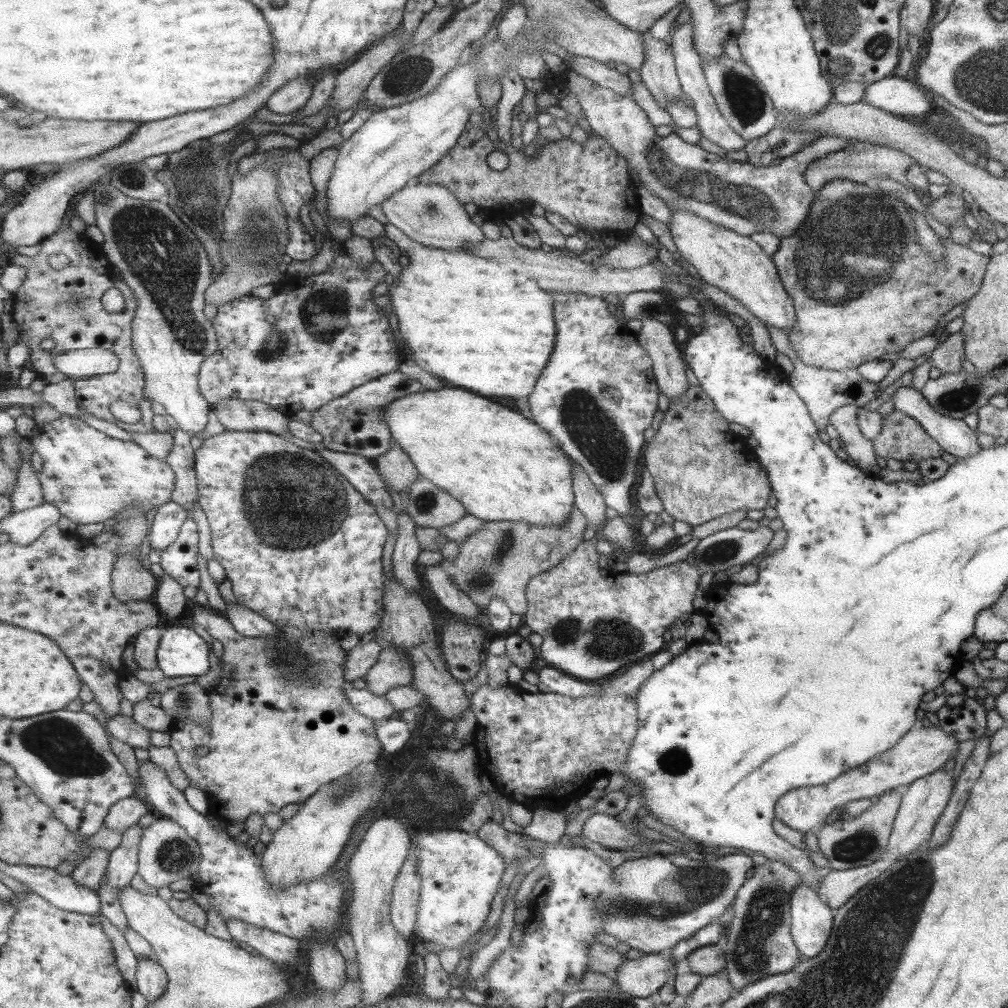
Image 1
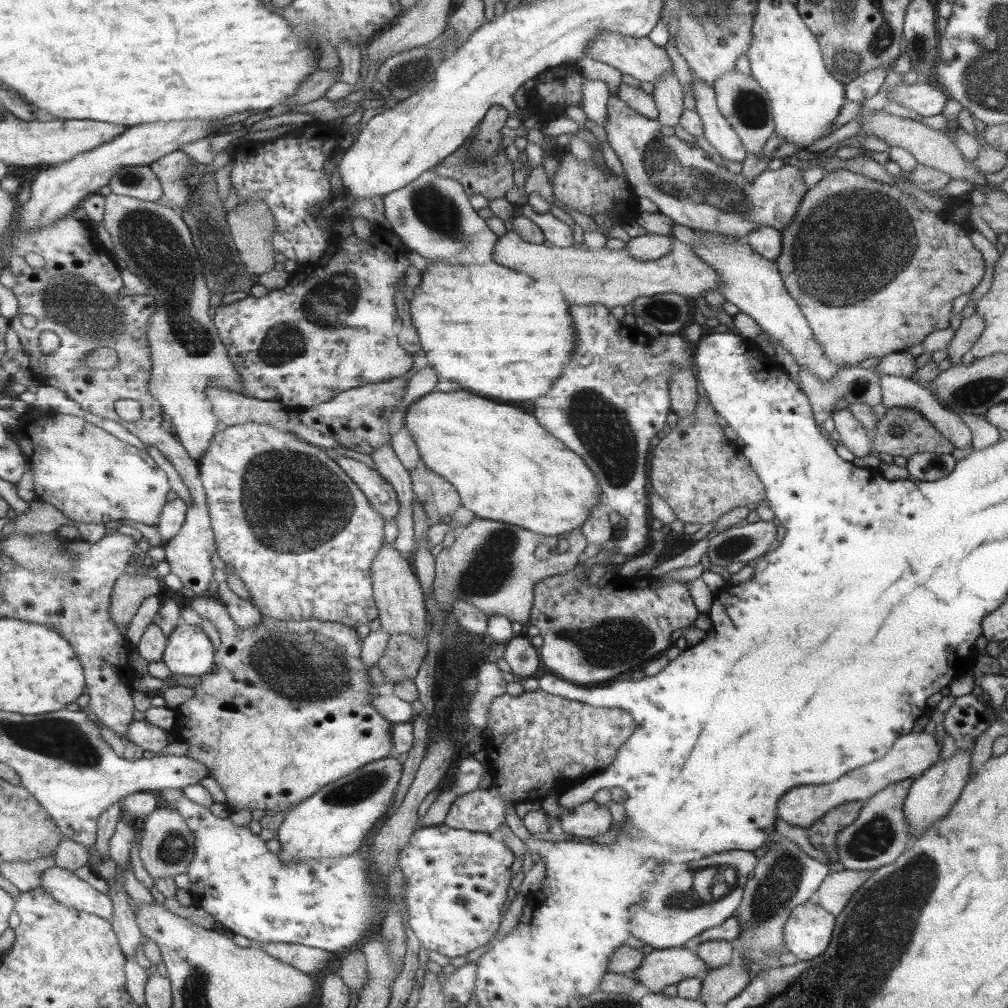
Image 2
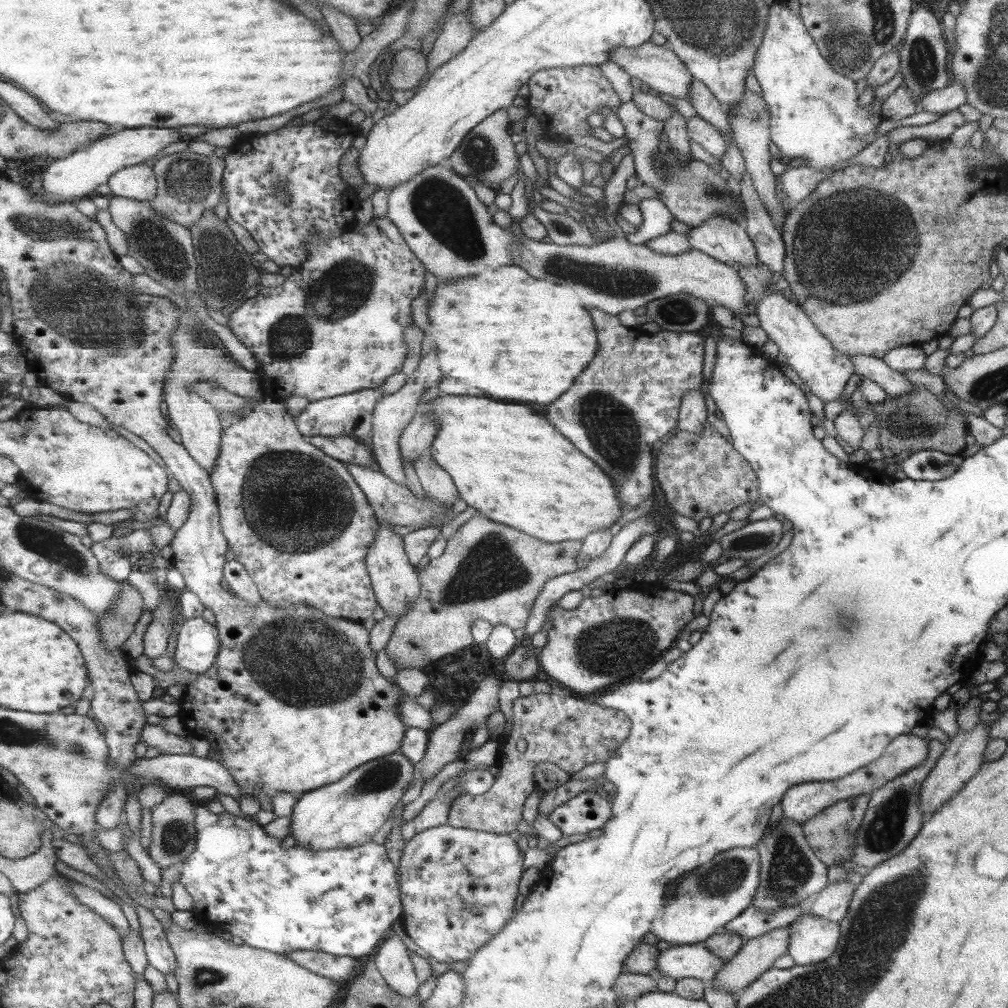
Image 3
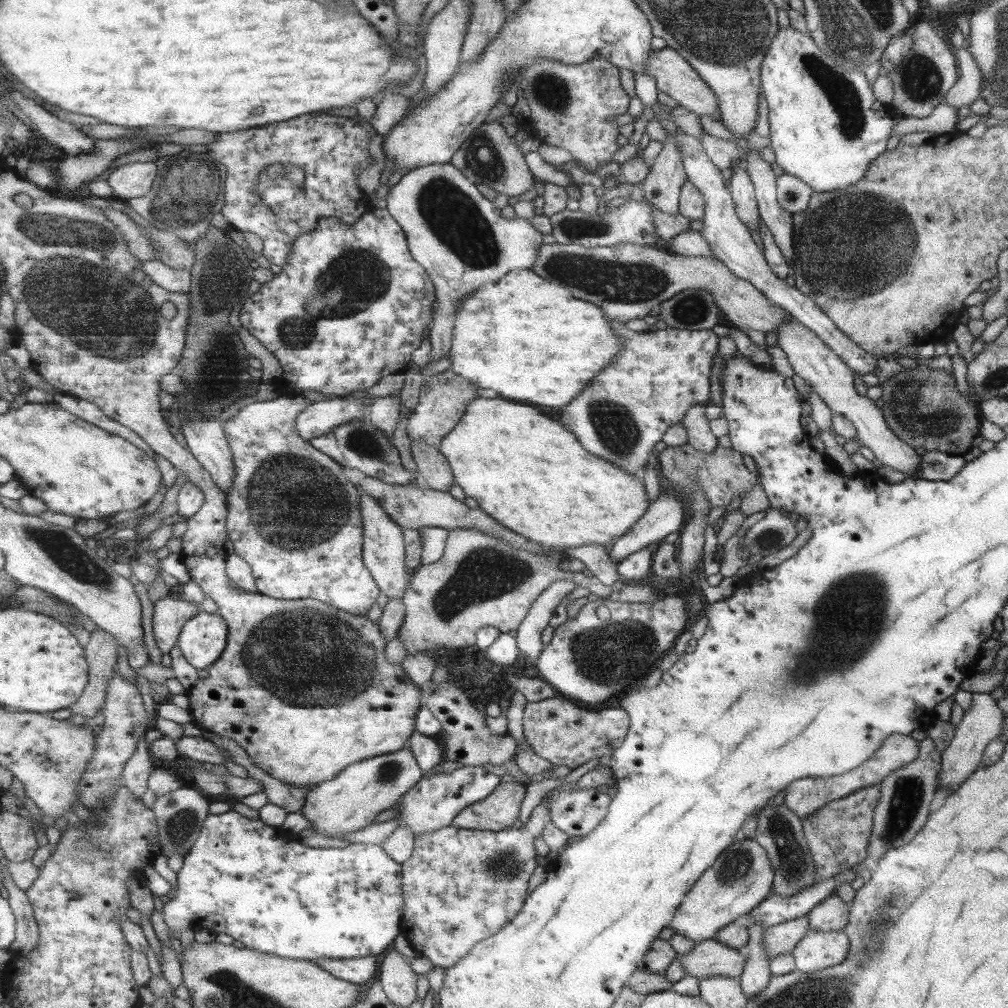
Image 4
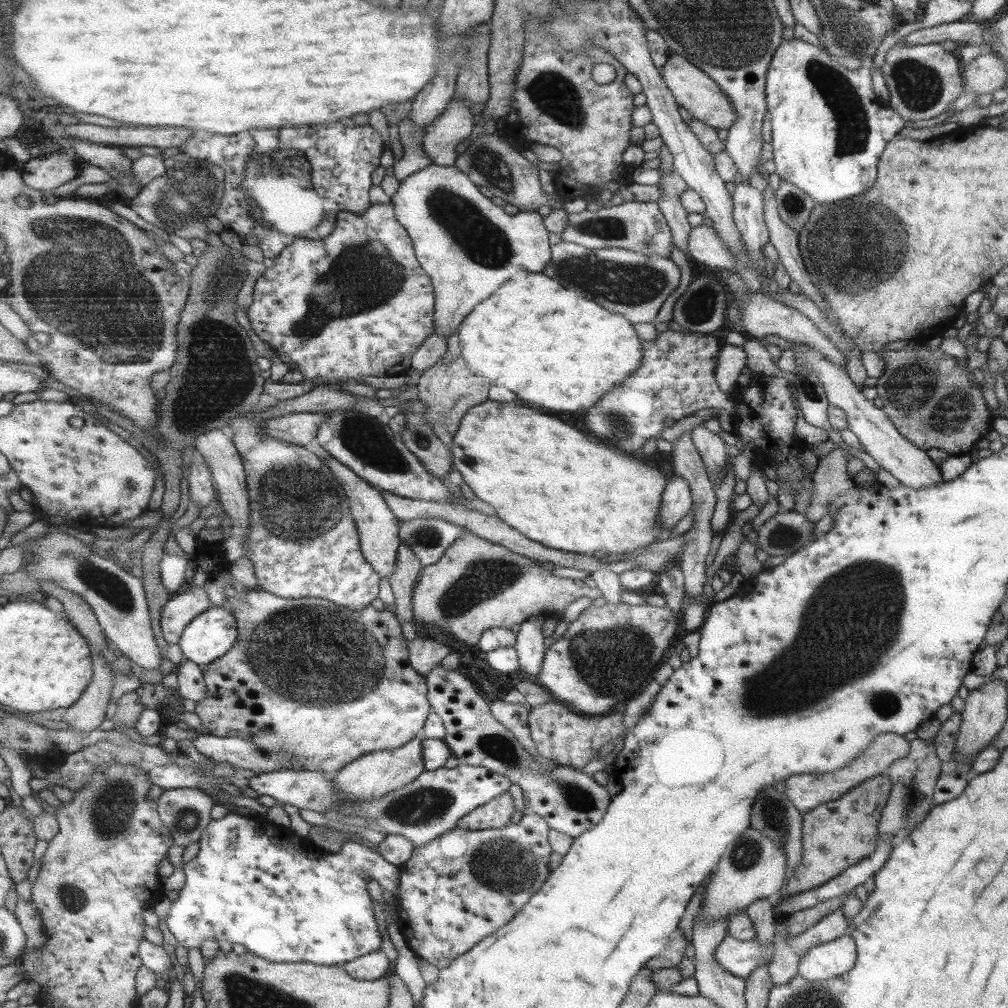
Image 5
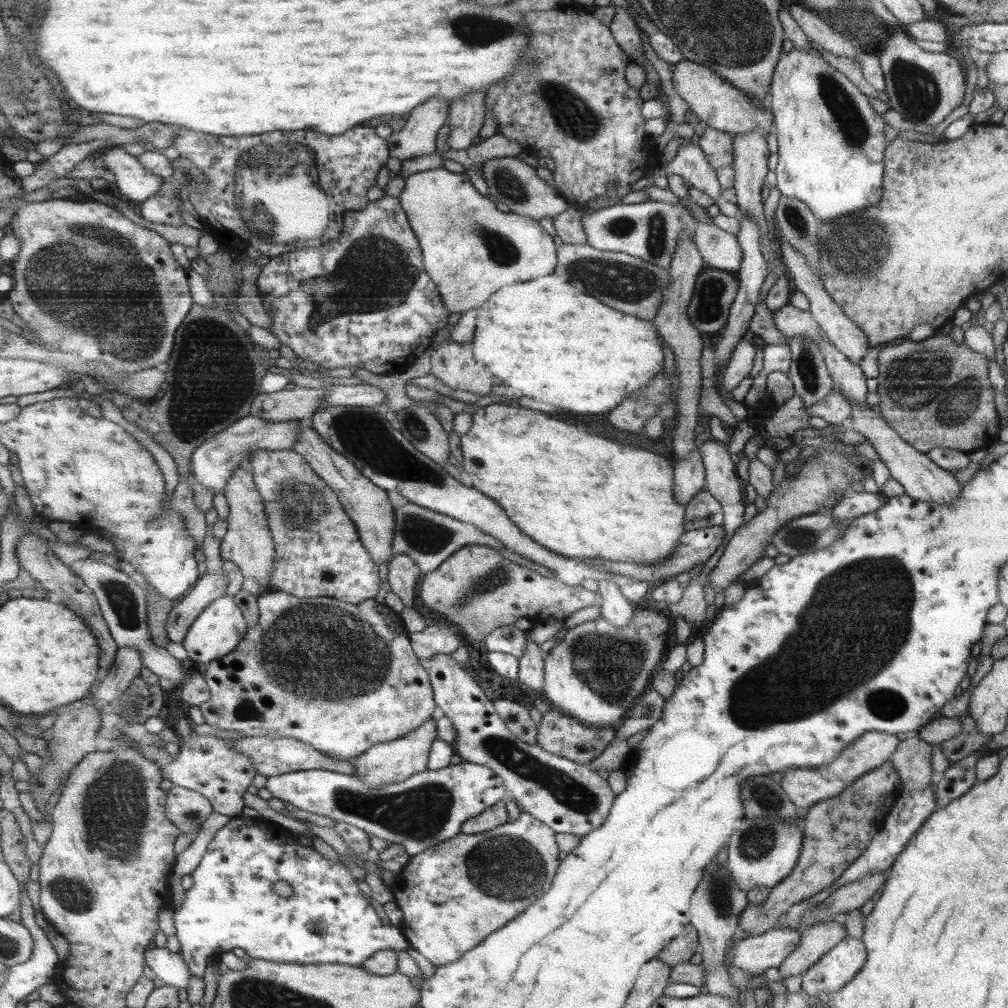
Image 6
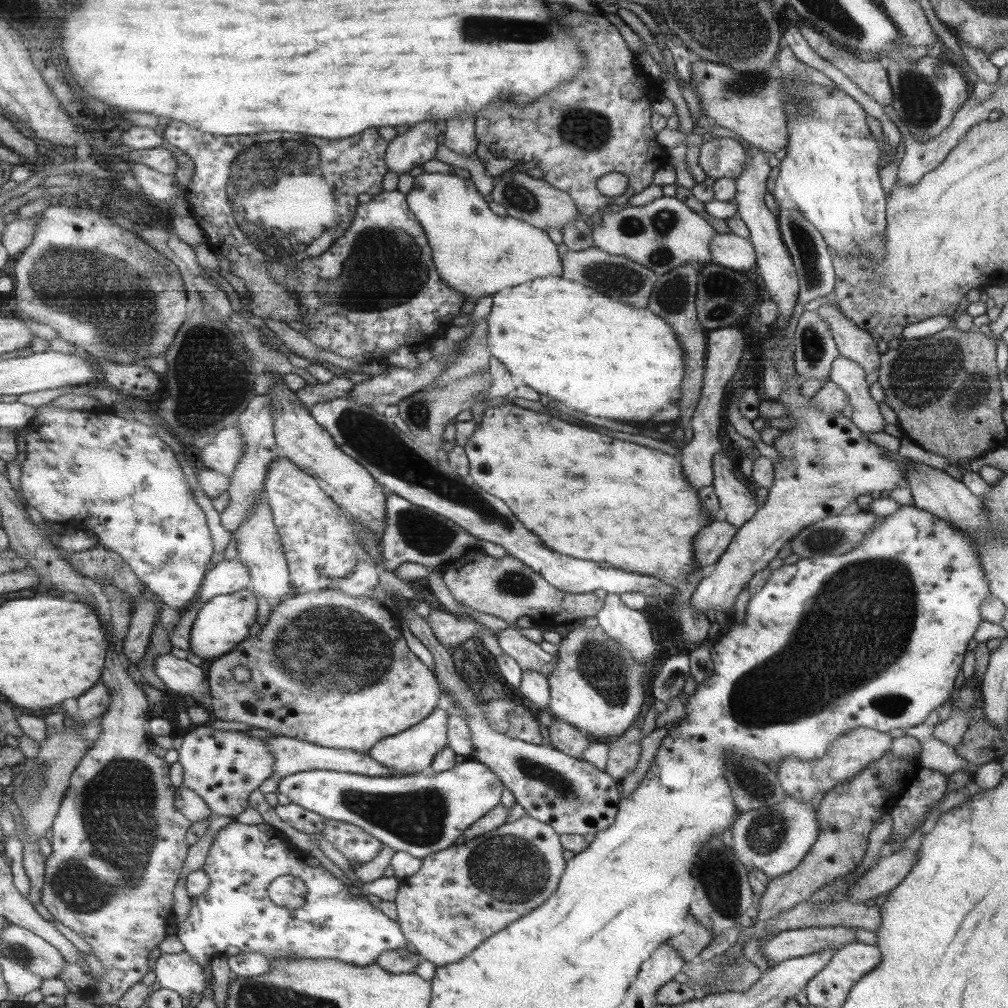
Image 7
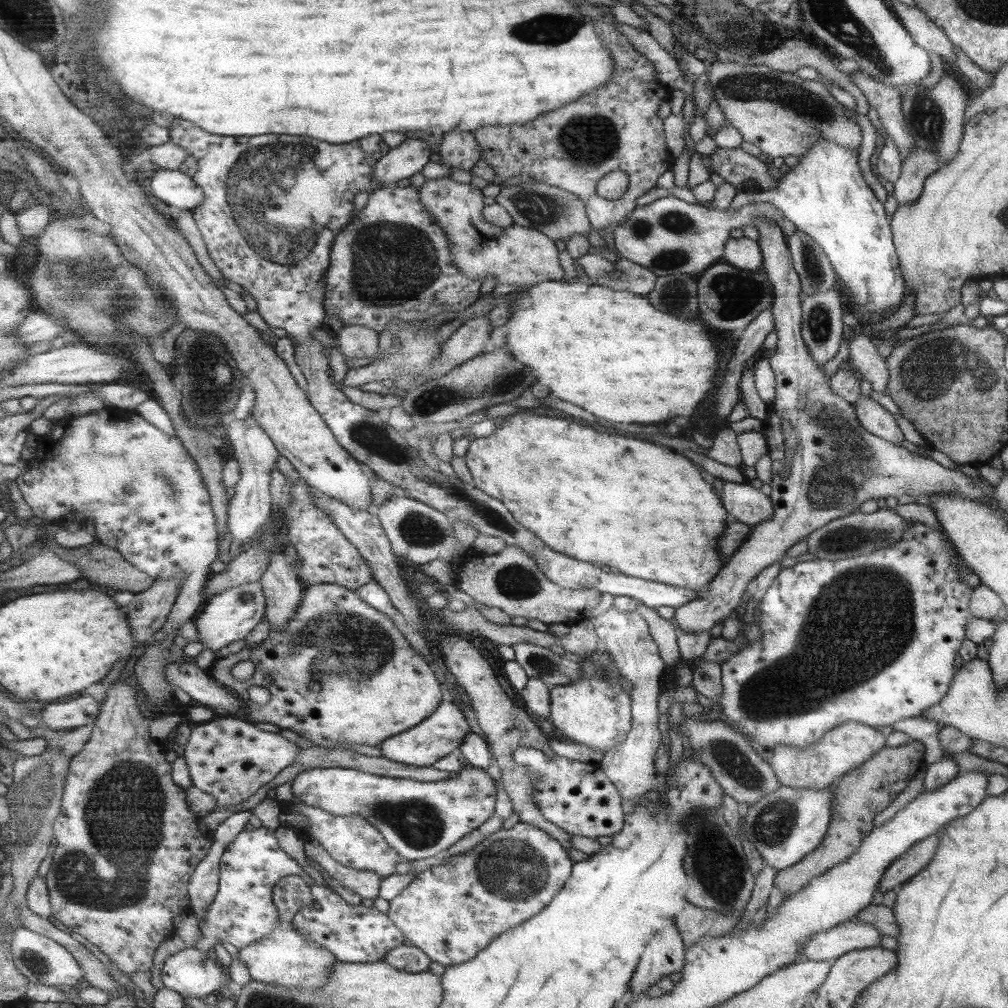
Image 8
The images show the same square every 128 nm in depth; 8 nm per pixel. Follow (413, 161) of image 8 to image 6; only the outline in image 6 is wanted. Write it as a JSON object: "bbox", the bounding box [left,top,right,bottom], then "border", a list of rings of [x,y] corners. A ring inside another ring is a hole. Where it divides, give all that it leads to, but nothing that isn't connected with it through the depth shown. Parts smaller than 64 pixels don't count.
{"bbox":[388,98,450,161],"border":[[[441,98],[427,100],[427,104],[415,108],[407,126],[388,138],[392,156],[404,161],[435,152],[437,134],[443,124],[449,124],[450,112],[449,102]]]}

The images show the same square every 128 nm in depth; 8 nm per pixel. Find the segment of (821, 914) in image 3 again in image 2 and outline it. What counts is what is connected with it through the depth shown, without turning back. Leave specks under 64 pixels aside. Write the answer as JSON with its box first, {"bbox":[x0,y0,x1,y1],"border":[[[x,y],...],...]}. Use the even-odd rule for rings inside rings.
{"bbox":[814,870,873,917],"border":[[[841,870],[831,872],[823,878],[814,897],[814,903],[835,917],[848,904],[851,895],[859,889],[859,886],[873,875],[873,870],[855,871]]]}

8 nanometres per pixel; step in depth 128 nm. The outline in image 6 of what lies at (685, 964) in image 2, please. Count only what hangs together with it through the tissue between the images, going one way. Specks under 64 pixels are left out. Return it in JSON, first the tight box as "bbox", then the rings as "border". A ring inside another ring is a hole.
{"bbox":[728,926,800,976],"border":[[[776,926],[767,932],[736,940],[728,950],[728,960],[731,965],[741,968],[749,975],[762,976],[763,971],[767,968],[778,968],[783,959],[792,951],[792,948],[795,948],[799,937],[800,929],[793,930]]]}

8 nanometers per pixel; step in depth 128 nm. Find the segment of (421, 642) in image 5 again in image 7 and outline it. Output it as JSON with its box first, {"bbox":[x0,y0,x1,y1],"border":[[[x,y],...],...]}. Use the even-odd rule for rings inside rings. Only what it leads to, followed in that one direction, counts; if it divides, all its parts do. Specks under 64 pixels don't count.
{"bbox":[427,609,498,648],"border":[[[445,609],[432,610],[427,619],[439,643],[452,648],[461,647],[469,638],[480,638],[478,626],[489,631],[496,638],[498,636],[498,632],[493,633],[487,626],[476,622],[471,616],[453,614]]]}

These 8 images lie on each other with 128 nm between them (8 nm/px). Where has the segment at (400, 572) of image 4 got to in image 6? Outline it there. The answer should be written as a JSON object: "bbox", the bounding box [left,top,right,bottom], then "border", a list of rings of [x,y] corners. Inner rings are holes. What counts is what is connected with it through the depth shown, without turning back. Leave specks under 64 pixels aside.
{"bbox":[293,420,398,565],"border":[[[298,420],[299,437],[293,450],[299,452],[311,463],[339,496],[346,512],[355,521],[363,544],[371,553],[372,559],[379,565],[394,558],[394,538],[398,530],[398,518],[396,509],[389,502],[387,489],[381,488],[373,480],[367,478],[352,460],[344,454],[337,452],[331,445],[325,443],[325,439],[317,433],[310,420]]]}

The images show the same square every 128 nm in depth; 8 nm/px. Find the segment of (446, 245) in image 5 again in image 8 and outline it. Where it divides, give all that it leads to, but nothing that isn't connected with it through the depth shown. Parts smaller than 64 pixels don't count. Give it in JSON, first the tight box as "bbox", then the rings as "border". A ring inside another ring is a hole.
{"bbox":[420,177,565,286],"border":[[[451,177],[431,178],[425,181],[420,188],[420,195],[425,209],[440,224],[440,227],[448,234],[450,249],[454,264],[471,280],[489,280],[494,277],[496,285],[518,284],[528,286],[545,281],[558,281],[565,278],[565,270],[559,260],[559,247],[554,238],[547,236],[536,228],[527,228],[513,223],[511,226],[502,227],[493,224],[483,214],[485,205],[485,194],[471,183],[460,183]]]}

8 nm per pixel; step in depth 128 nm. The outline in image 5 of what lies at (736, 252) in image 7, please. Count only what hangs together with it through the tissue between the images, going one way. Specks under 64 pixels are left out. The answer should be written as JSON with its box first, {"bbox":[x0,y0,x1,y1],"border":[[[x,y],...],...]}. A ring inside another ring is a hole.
{"bbox":[687,225,734,268],"border":[[[697,225],[691,227],[687,242],[687,252],[690,258],[701,264],[717,268],[734,268],[734,260],[726,246],[710,226]]]}

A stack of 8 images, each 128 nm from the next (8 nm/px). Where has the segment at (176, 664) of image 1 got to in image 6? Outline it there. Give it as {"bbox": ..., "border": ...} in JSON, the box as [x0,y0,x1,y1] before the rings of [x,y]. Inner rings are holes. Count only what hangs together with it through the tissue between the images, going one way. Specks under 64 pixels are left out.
{"bbox":[183,595,247,667],"border":[[[223,595],[210,604],[205,612],[202,612],[193,626],[189,629],[183,646],[188,652],[188,656],[195,666],[206,667],[211,661],[226,657],[234,652],[247,636],[247,620],[241,612],[241,608],[235,604],[233,595]]]}

